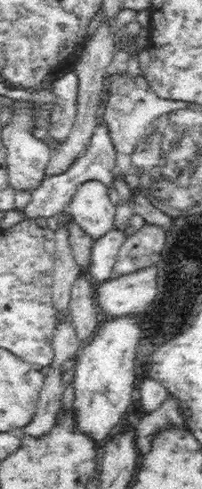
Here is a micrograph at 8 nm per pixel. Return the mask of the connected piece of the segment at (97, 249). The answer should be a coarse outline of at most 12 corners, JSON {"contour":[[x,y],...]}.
{"contour":[[113,228],[94,240],[84,272],[92,282],[113,279],[127,235]]}

